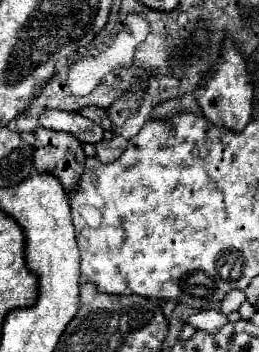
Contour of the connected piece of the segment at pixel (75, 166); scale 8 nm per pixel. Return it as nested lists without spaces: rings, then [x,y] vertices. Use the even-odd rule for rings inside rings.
[[[48,128],[36,130],[36,144],[34,144],[34,166],[38,172],[54,172],[66,194],[70,188],[78,184],[78,176],[82,176],[84,168],[84,150],[82,142],[74,140],[74,136],[66,132],[54,132]]]

